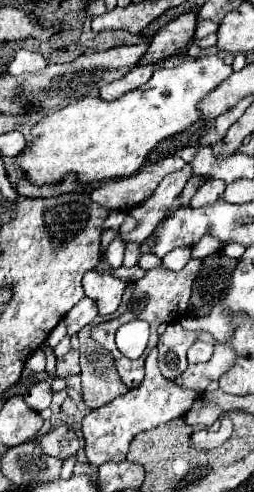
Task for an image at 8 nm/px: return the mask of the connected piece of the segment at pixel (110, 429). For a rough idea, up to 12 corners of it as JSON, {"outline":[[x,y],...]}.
{"outline":[[157,347],[139,387],[83,417],[95,467],[123,461],[141,431],[181,417],[197,393],[171,385]]}

